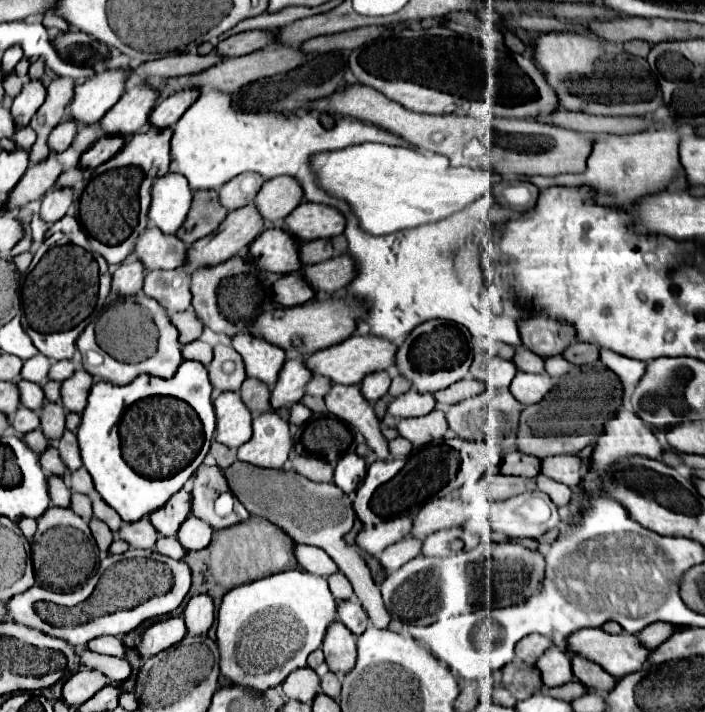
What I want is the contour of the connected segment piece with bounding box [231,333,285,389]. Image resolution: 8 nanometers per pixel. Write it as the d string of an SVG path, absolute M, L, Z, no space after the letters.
M237 333L231 337L231 345L243 357L247 377L255 377L273 389L279 369L285 363L285 351L249 333Z

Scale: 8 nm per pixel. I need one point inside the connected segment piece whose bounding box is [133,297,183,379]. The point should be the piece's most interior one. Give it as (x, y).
(163, 363)

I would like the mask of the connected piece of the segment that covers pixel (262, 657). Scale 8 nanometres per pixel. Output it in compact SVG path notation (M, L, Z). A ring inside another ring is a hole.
M301 569L281 571L245 585L239 585L225 593L219 615L217 615L217 647L221 655L221 675L237 687L257 689L265 693L265 689L273 689L285 681L285 677L307 665L309 653L321 647L325 629L335 621L335 597L331 595L325 577L305 573ZM245 655L249 655L249 665L245 665Z

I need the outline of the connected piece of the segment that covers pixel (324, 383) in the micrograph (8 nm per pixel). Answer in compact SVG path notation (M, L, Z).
M315 375L315 377L311 377L311 381L307 383L305 393L307 393L307 395L319 395L319 397L323 397L323 395L329 393L329 389L331 389L331 381L325 379L325 377Z

